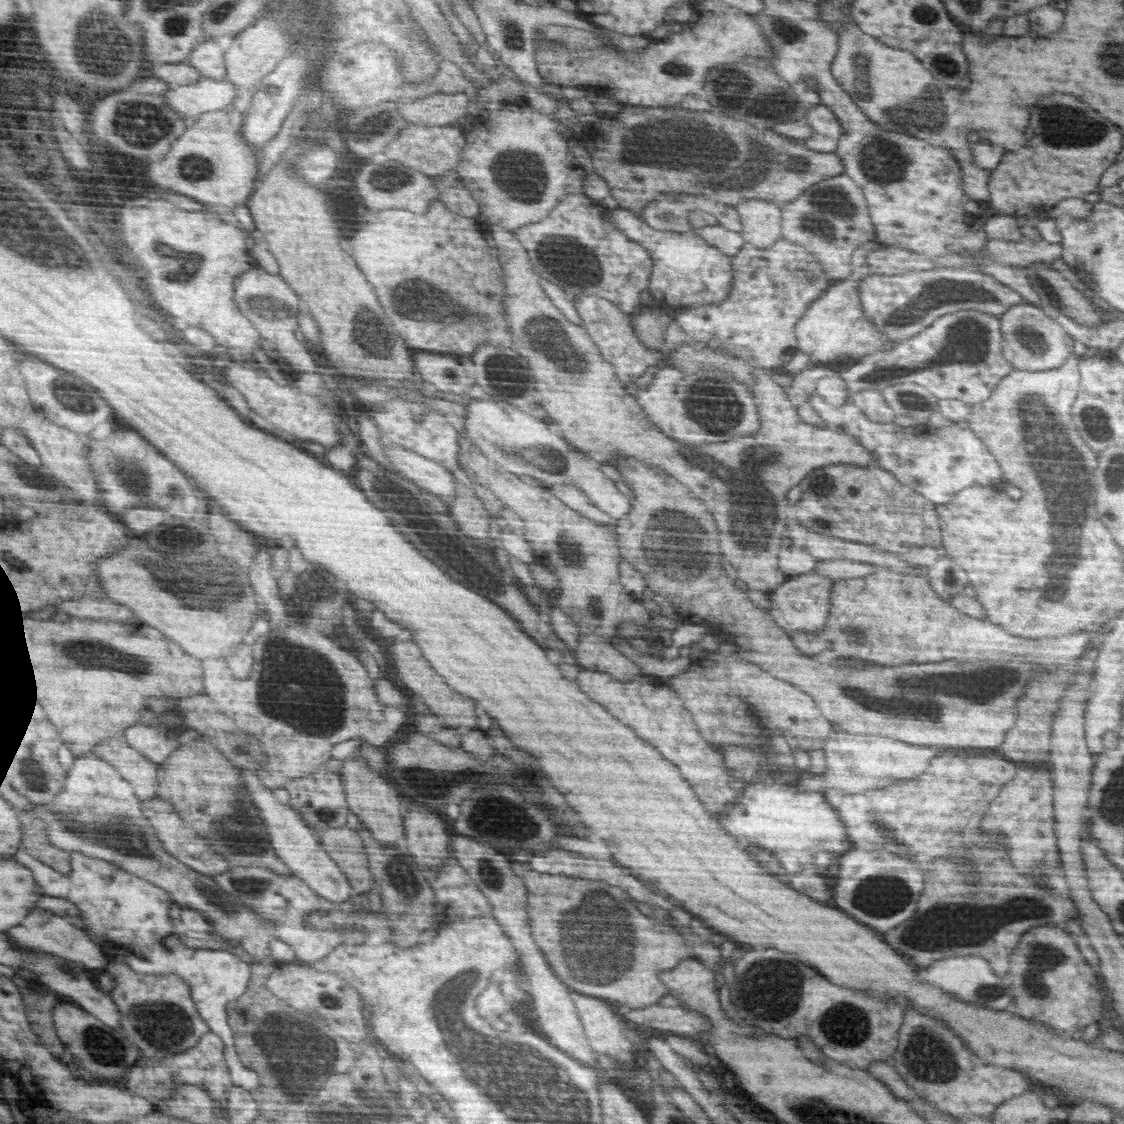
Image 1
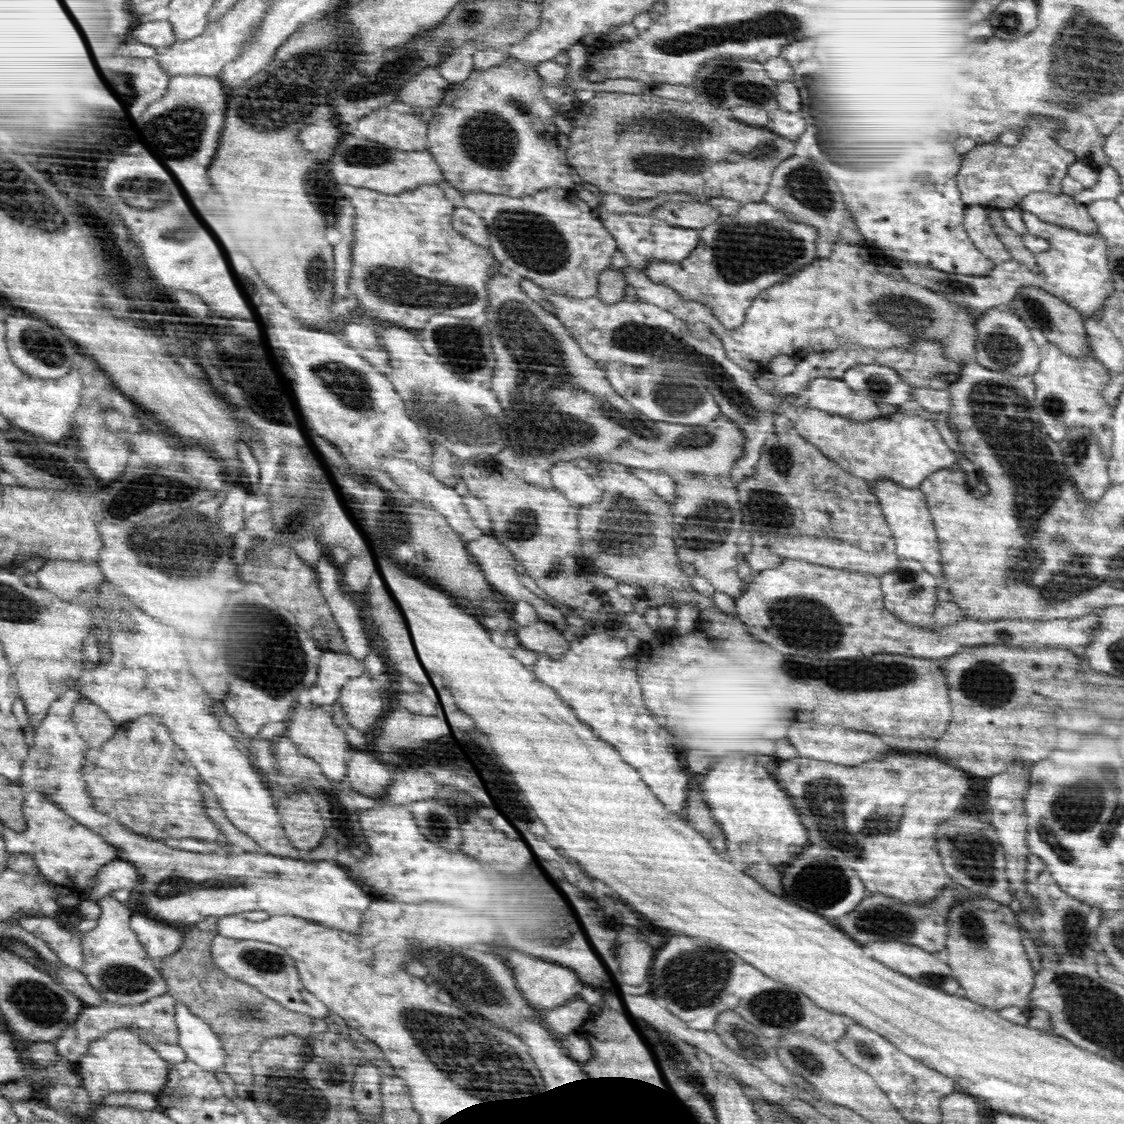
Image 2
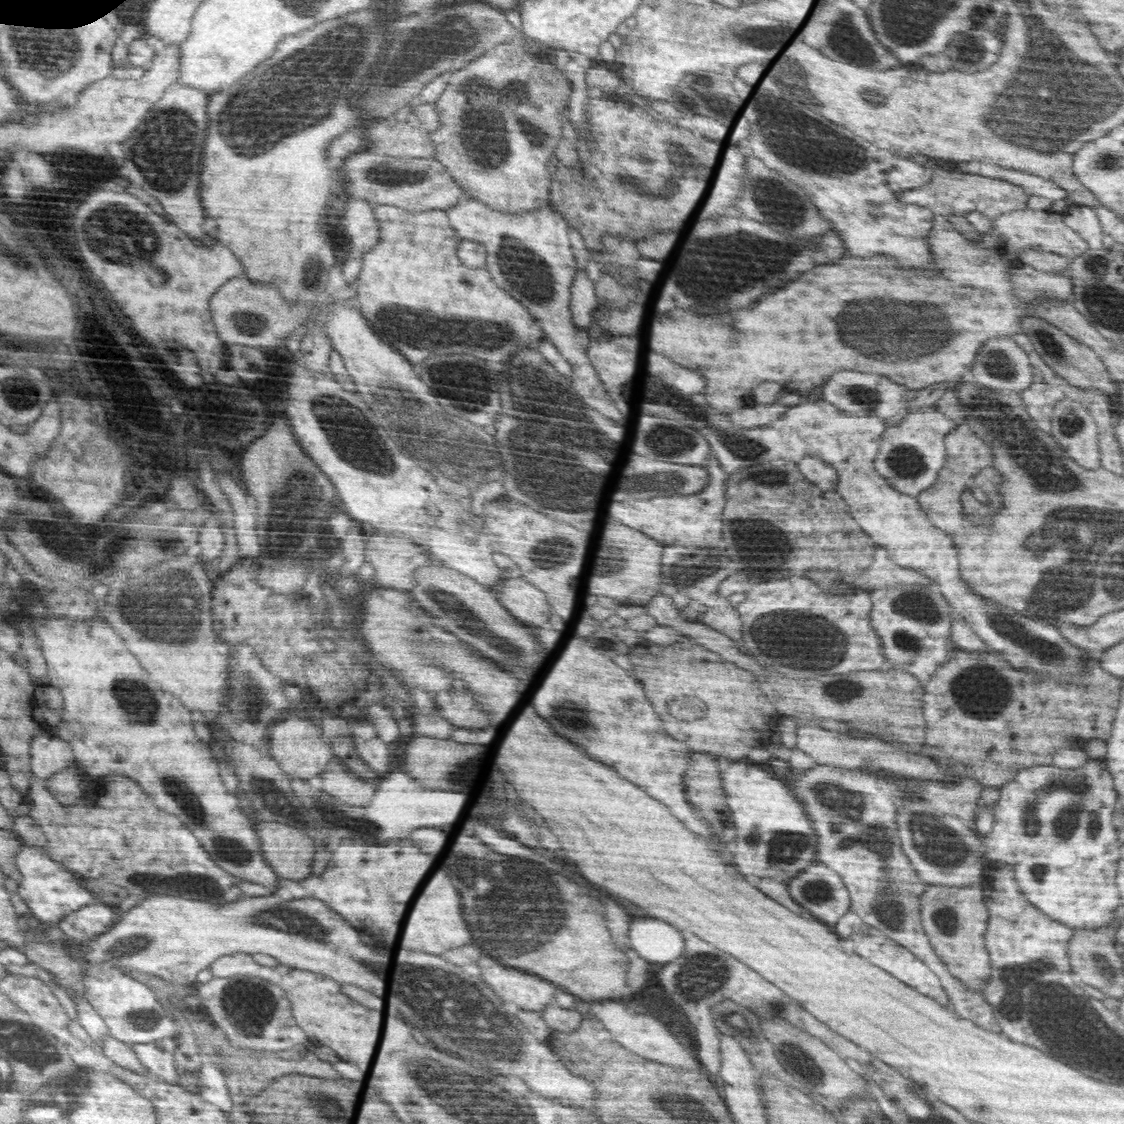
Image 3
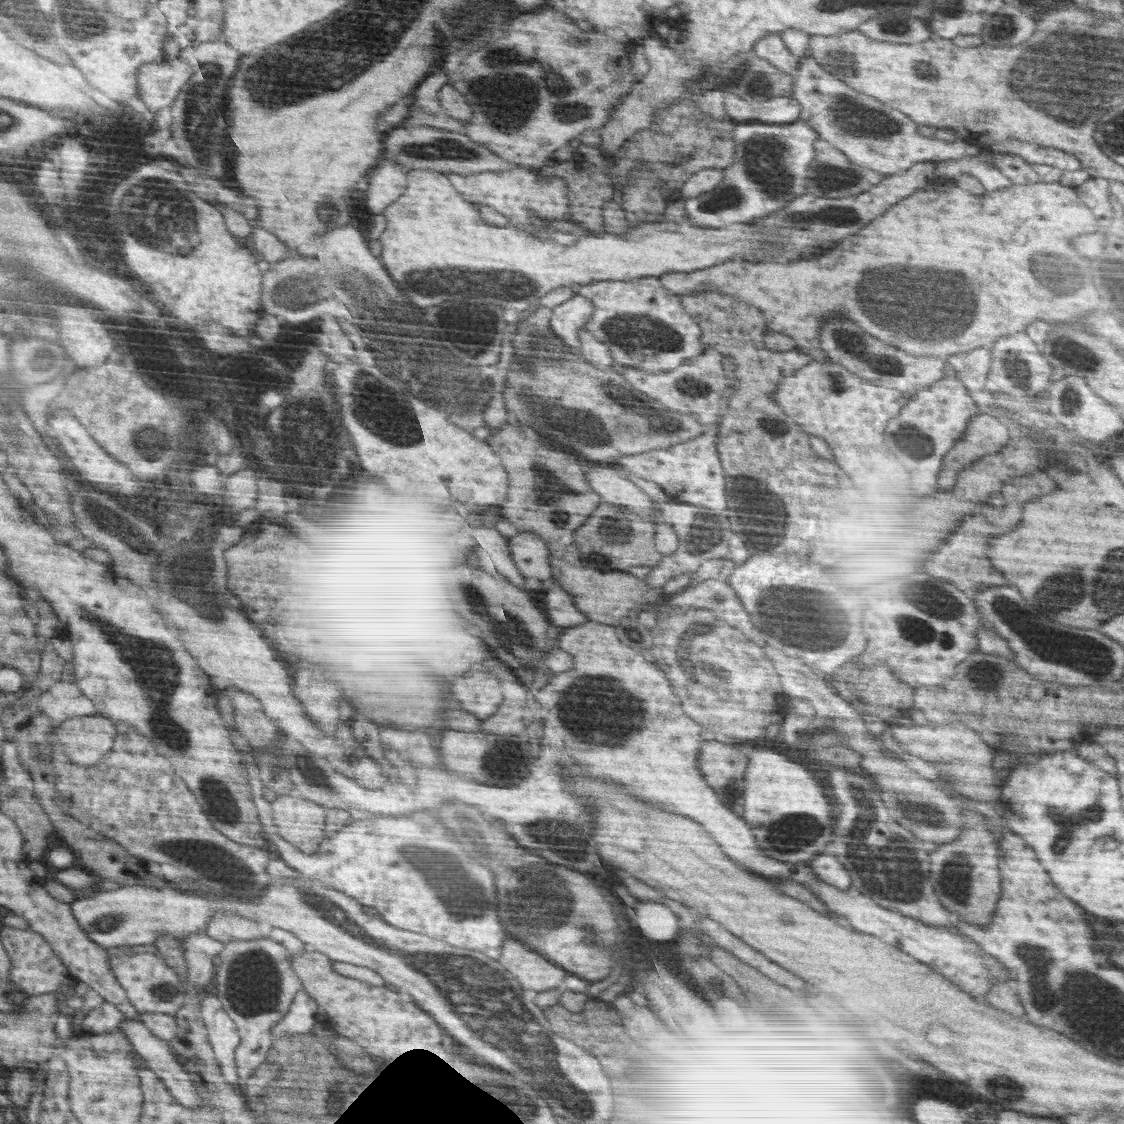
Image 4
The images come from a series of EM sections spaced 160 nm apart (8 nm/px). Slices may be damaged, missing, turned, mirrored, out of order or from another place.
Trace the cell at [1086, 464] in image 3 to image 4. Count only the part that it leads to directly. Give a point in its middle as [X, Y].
[1076, 405]

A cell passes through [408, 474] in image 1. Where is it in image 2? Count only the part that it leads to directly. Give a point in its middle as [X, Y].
[421, 485]

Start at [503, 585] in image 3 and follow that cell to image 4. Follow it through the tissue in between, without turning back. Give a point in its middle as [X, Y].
[532, 556]

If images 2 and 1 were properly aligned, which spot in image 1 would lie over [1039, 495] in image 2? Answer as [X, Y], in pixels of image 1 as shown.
[1082, 501]

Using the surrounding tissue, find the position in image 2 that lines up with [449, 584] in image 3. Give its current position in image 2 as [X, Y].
[445, 558]

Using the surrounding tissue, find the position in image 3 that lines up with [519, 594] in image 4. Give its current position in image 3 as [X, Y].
[530, 631]

